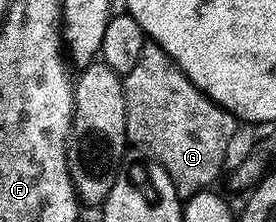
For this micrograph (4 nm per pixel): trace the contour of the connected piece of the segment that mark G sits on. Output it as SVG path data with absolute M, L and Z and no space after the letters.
M151 41L145 42L137 64L134 69L130 69L128 75L123 76L123 80L128 139L133 144L136 142L140 146L137 148L143 149L163 165L168 176L174 181L175 192L180 195L181 200L187 201L191 195L209 190L224 167L228 146L236 135L237 116L194 86L188 80L186 72L177 67L175 61L158 44Z

